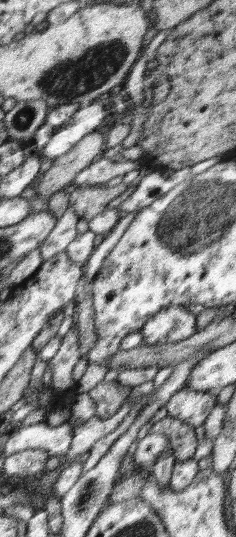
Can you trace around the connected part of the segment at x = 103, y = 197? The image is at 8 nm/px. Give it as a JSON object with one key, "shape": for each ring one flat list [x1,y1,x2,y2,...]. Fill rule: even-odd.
{"shape":[[123,182,114,187,103,185,82,185,70,189,70,203,72,210,78,214,78,219,85,219,87,222,96,214,104,211,107,205,120,196,128,185]]}

